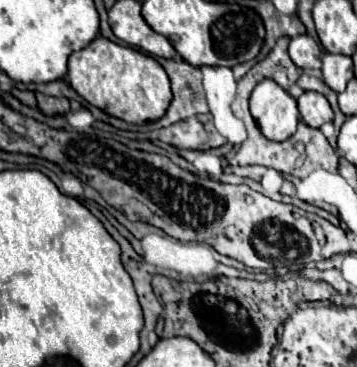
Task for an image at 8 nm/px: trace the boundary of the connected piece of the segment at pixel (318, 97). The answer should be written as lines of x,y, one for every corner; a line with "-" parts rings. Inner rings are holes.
304,92
298,98
298,110
310,128
320,128
324,122
332,122
334,118
328,100
320,92

